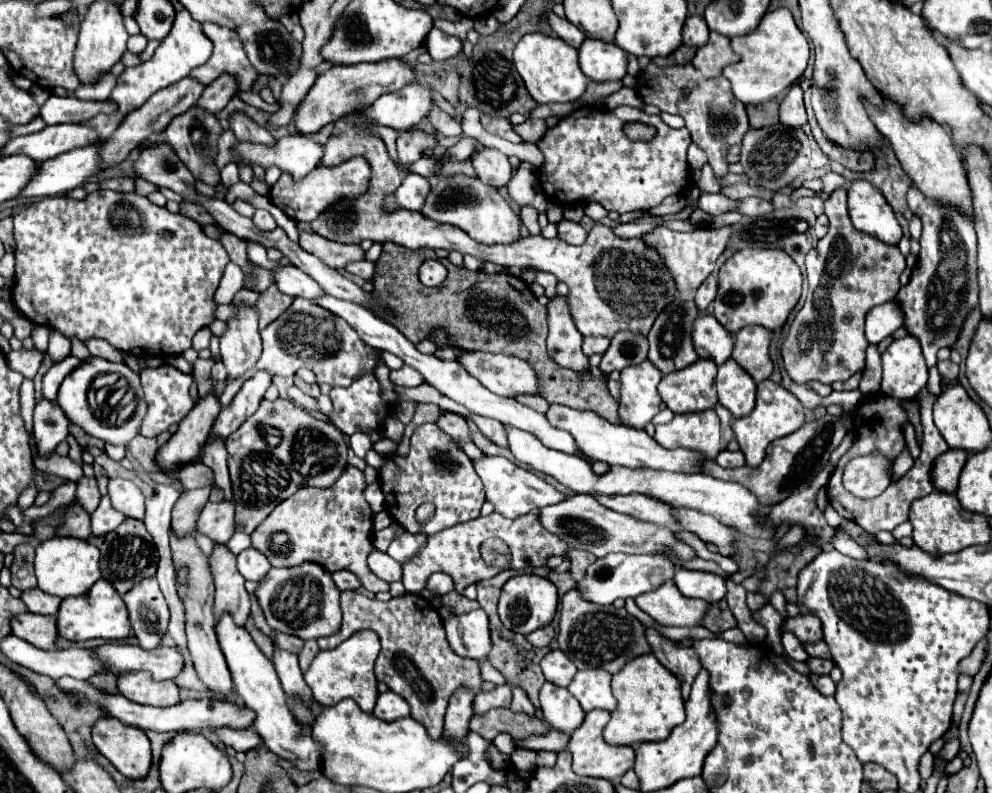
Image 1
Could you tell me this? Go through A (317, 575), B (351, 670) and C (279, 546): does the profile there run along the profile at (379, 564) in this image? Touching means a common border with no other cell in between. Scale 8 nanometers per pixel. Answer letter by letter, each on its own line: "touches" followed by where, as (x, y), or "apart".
A: apart
B: apart
C: touches (372, 571)

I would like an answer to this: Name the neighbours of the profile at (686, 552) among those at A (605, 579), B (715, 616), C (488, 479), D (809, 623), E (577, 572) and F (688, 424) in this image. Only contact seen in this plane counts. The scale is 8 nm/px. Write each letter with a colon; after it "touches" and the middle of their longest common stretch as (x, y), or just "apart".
A: touches (631, 554)
B: apart
C: touches (552, 504)
D: apart
E: touches (584, 550)
F: apart

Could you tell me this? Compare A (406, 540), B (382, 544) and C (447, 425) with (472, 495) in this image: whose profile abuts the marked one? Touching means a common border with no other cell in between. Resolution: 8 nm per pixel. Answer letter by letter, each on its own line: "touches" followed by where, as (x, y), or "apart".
A: touches (417, 532)
B: touches (400, 524)
C: touches (445, 432)

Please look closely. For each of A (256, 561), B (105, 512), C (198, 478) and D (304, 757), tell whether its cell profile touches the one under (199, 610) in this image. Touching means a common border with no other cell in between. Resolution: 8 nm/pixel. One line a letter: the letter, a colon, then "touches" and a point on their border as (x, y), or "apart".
A: apart
B: apart
C: apart
D: touches (223, 655)

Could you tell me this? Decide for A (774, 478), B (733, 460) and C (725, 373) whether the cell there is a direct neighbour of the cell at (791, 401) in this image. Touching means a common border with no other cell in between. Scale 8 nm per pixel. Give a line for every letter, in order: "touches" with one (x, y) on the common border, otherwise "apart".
A: touches (771, 442)
B: touches (744, 455)
C: touches (754, 405)

